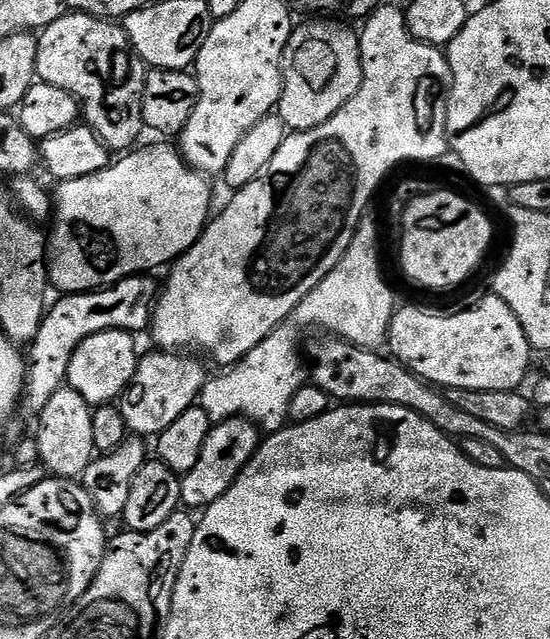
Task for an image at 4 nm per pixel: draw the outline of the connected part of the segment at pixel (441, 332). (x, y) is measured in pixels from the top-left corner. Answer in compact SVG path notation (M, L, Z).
M491 293L488 299L483 299L479 303L479 307L471 307L468 311L459 311L456 315L438 315L435 311L426 311L423 307L403 307L400 306L395 312L395 316L391 319L391 329L389 332L389 348L390 354L398 359L404 367L408 367L415 375L420 375L426 383L438 385L443 389L451 391L517 391L524 385L527 379L527 370L531 367L531 355L533 356L533 348L529 337L525 333L525 329L521 329L521 321L517 321L517 313L513 313L513 309L509 309L509 305L505 305L505 301L501 301L499 296Z

